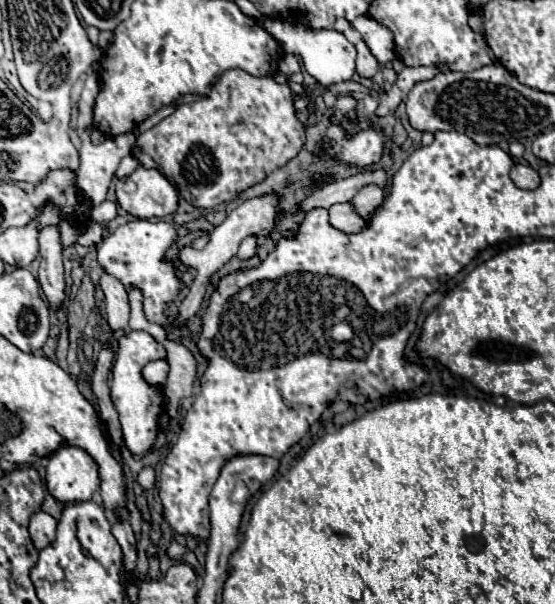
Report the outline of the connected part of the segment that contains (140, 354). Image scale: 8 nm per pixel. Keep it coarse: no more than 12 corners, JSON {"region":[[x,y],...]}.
{"region":[[147,332],[119,340],[111,400],[125,446],[143,456],[165,410],[141,368],[165,358]]}

